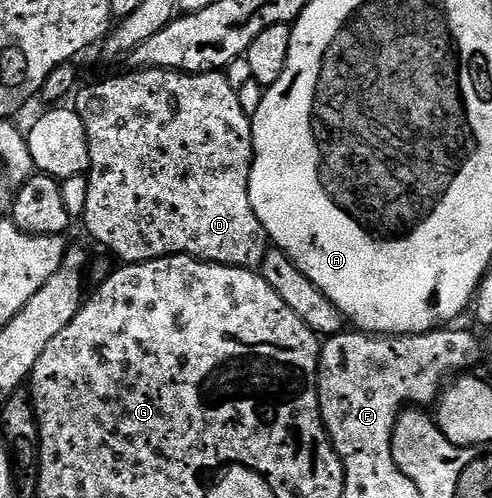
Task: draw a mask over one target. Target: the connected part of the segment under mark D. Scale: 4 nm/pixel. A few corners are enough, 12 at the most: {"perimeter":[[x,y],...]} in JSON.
{"perimeter":[[223,71],[74,96],[81,222],[124,264],[262,268]]}

